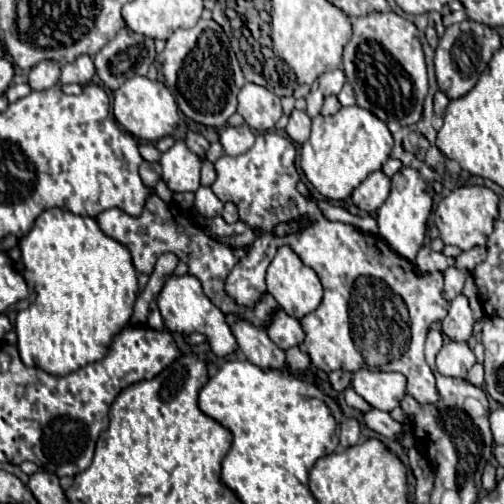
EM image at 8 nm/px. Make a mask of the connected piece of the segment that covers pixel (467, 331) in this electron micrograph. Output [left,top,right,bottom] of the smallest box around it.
[442,294,474,342]

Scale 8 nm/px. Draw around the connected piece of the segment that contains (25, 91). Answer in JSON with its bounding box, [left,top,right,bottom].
[6,84,32,102]

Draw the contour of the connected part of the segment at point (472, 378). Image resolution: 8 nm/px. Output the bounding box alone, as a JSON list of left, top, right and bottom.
[466,362,484,386]

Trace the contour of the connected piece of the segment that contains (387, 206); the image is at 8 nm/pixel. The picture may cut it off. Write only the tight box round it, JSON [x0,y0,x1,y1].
[376,168,432,262]

